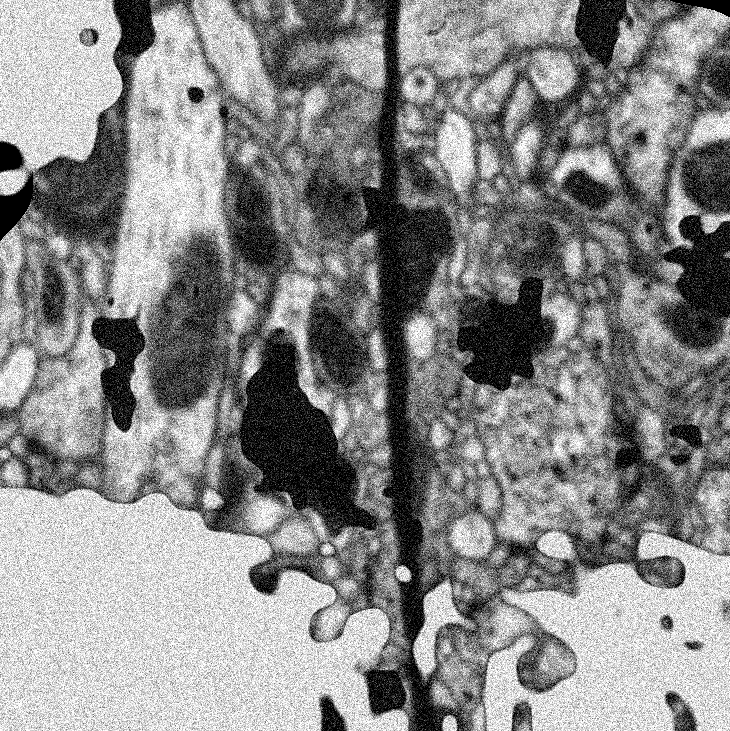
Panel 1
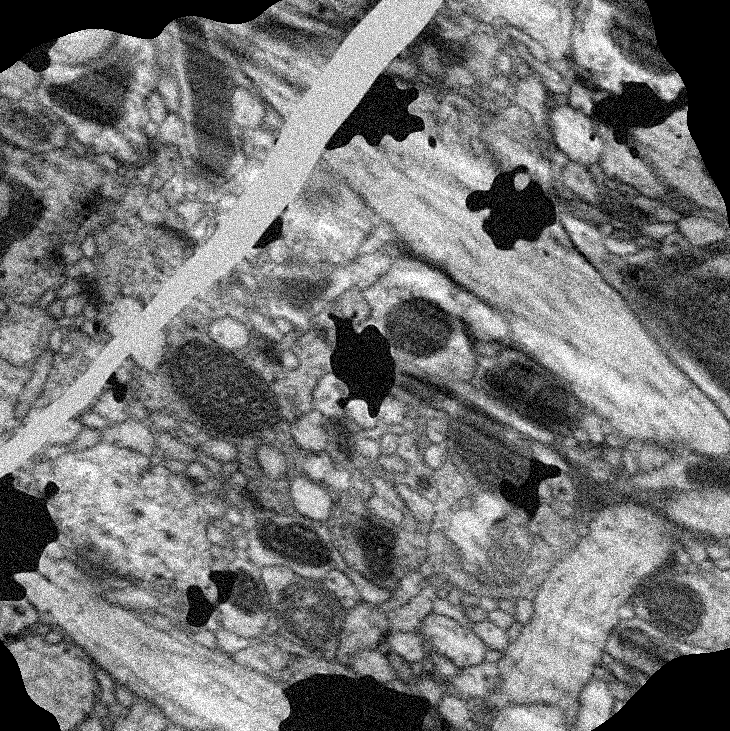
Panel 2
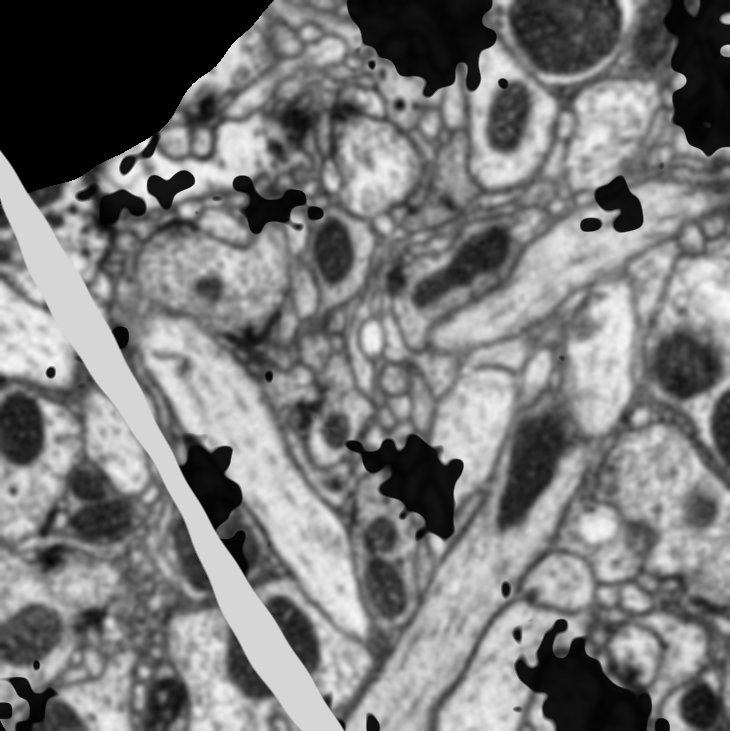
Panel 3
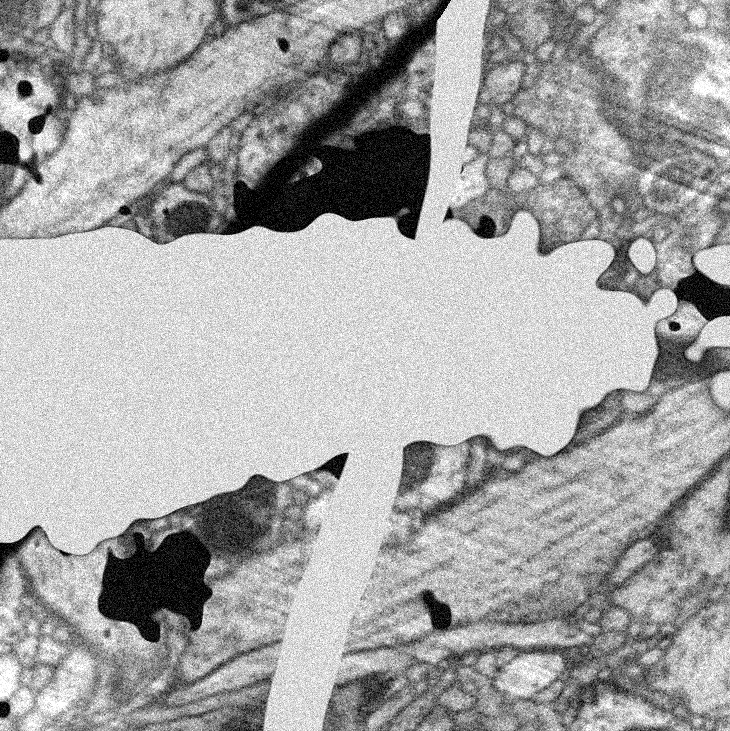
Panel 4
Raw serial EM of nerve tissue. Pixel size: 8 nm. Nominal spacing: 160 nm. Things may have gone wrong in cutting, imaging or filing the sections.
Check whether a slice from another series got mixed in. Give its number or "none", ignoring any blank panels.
3

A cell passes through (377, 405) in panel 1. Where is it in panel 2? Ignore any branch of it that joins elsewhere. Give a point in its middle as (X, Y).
(327, 397)

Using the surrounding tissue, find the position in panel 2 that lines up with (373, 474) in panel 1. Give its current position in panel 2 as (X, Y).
(266, 324)

